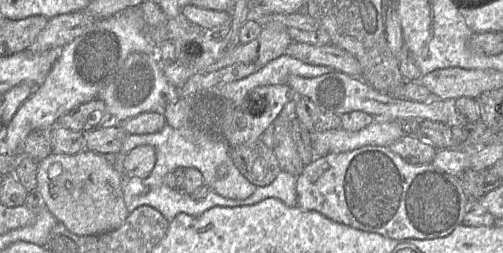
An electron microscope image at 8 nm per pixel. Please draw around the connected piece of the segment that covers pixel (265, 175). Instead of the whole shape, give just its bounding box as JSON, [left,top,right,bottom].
[229,138,282,187]

